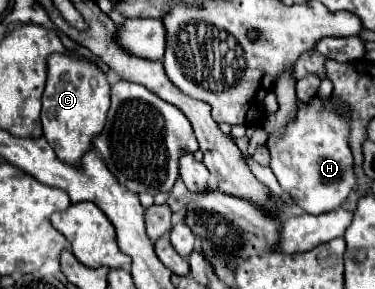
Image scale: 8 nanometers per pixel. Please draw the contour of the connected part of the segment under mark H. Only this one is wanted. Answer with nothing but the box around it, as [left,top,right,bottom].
[266,97,356,215]

